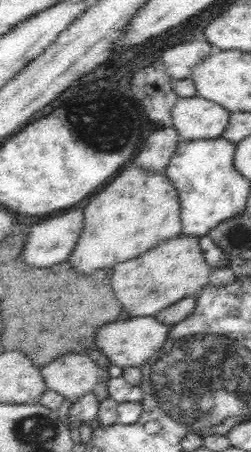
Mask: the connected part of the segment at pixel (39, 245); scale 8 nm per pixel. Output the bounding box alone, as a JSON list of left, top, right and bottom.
[21,208,83,267]

